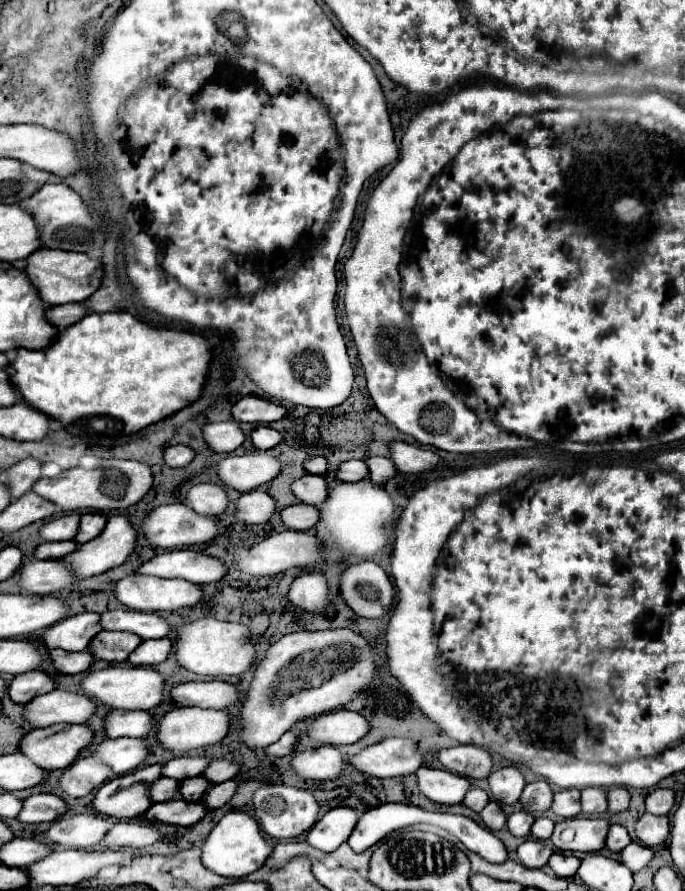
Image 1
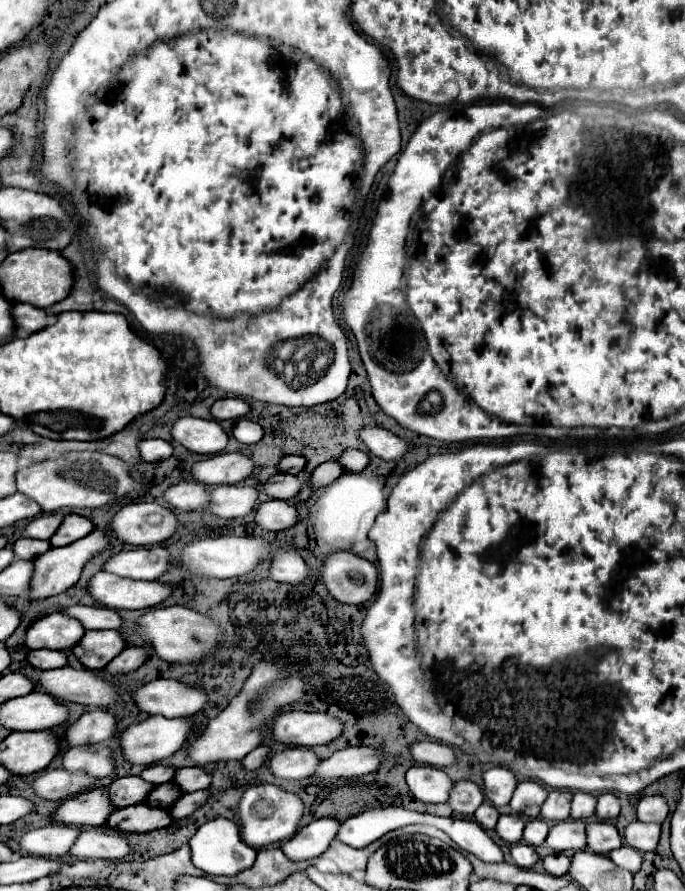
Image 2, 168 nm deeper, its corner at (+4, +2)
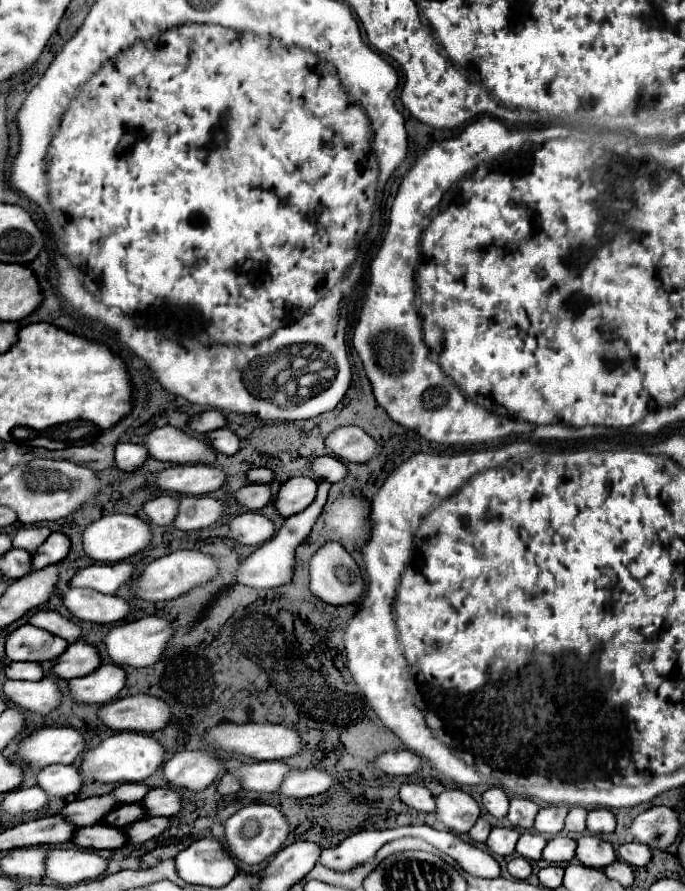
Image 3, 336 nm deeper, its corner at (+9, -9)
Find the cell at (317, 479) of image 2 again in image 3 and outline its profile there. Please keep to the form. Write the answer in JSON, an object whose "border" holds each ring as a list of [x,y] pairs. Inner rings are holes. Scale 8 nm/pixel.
{"border":[[[292,477],[288,479],[282,489],[278,491],[278,497],[274,501],[274,507],[282,517],[296,515],[304,511],[312,501],[316,499],[318,483],[310,477]]]}

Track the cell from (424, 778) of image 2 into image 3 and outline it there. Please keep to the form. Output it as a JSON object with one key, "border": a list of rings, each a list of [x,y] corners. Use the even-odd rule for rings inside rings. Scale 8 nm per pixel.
{"border":[[[406,783],[400,787],[400,799],[416,809],[416,811],[424,811],[424,813],[432,813],[436,809],[434,805],[434,795],[430,793],[428,787],[424,787],[422,783]]]}

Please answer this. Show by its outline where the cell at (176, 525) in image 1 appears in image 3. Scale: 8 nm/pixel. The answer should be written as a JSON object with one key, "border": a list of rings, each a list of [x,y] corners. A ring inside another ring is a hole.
{"border":[[[106,515],[96,523],[90,523],[82,533],[84,551],[94,561],[118,563],[152,543],[152,531],[146,521],[134,515]]]}

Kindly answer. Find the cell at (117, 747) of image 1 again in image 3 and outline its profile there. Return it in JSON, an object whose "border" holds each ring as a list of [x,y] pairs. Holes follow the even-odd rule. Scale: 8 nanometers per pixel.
{"border":[[[48,765],[38,773],[38,785],[52,797],[78,793],[82,783],[82,773],[74,765]]]}

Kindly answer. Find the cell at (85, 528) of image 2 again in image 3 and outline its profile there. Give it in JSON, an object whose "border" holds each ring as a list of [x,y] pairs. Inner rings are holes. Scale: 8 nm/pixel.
{"border":[[[56,531],[32,555],[32,569],[44,569],[48,565],[60,563],[68,555],[68,551],[70,551],[70,539],[64,533]]]}

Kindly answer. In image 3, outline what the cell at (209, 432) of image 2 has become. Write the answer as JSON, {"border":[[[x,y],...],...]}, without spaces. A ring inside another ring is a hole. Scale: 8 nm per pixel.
{"border":[[[162,427],[154,429],[146,441],[148,455],[160,461],[178,463],[180,461],[214,461],[216,451],[204,441],[194,435],[188,435],[176,427]]]}

